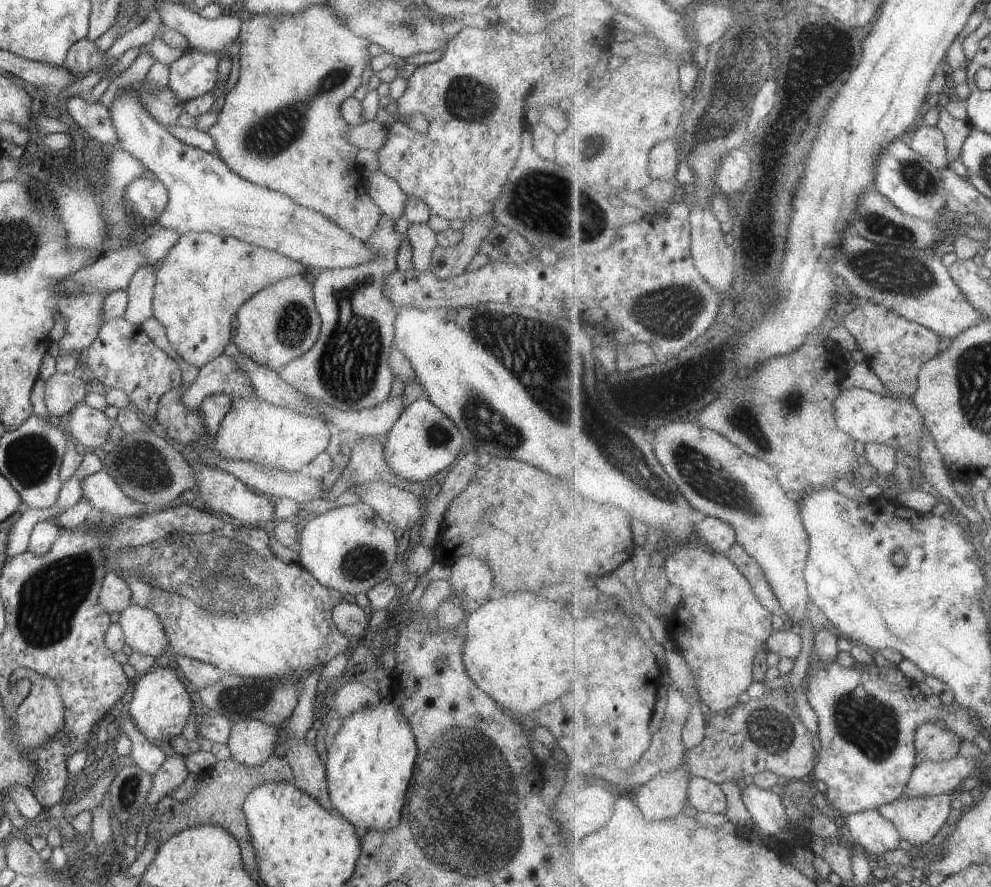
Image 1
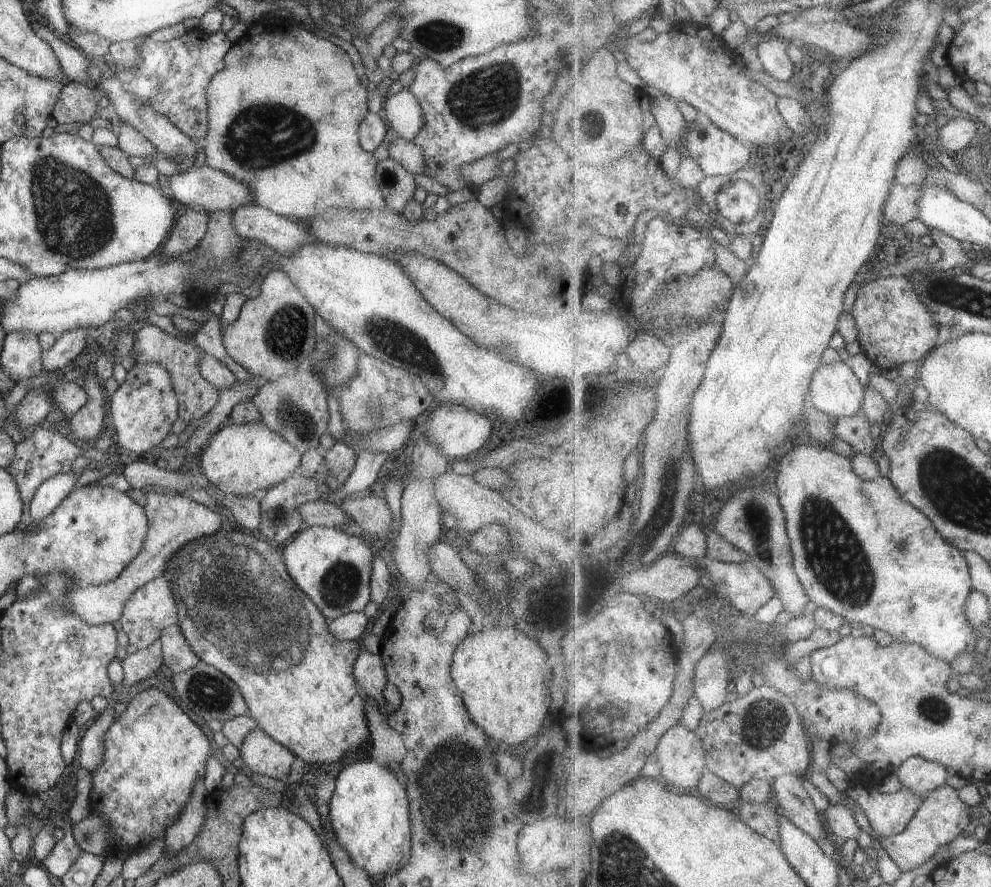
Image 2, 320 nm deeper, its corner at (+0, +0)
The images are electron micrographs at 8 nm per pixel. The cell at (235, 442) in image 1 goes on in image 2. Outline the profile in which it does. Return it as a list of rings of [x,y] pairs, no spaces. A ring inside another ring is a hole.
[[[262,420],[247,424],[229,424],[219,429],[201,455],[201,470],[205,479],[221,493],[241,497],[259,495],[285,481],[293,473],[302,453],[269,430]]]

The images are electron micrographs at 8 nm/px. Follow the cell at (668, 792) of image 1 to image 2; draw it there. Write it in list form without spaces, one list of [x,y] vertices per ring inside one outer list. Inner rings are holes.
[[[682,725],[671,728],[661,738],[656,756],[661,781],[676,791],[696,793],[708,768],[703,742],[695,731]]]

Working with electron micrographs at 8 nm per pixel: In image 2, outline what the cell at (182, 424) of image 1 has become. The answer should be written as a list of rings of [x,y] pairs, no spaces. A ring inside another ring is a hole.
[[[149,324],[137,328],[135,340],[132,342],[132,350],[129,352],[134,357],[133,365],[157,362],[169,372],[171,387],[178,404],[177,416],[180,420],[188,424],[193,420],[201,419],[213,408],[213,404],[217,401],[218,390],[199,374],[197,362],[199,362],[201,351],[191,341],[174,338],[157,326]]]

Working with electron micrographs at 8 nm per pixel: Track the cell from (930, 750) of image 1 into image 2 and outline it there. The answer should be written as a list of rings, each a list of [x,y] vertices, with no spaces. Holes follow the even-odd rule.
[[[923,756],[909,758],[898,771],[898,779],[902,788],[913,790],[915,794],[927,798],[931,792],[947,785],[947,766],[939,762],[931,762]]]

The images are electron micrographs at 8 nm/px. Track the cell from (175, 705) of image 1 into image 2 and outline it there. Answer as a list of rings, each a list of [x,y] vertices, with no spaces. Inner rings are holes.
[[[150,687],[131,698],[119,719],[103,734],[103,762],[99,768],[89,772],[93,782],[89,792],[89,808],[109,826],[111,844],[107,848],[107,855],[125,852],[135,857],[139,848],[151,847],[153,838],[164,834],[167,826],[175,822],[187,804],[195,782],[204,776],[205,763],[212,753],[209,747],[210,743],[199,726],[193,724],[185,712],[161,690]]]

